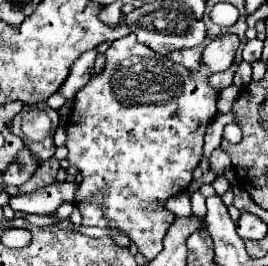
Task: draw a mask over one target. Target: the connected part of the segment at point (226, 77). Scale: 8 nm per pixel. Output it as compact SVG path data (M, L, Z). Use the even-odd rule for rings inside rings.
M238 49L236 59L234 59L234 63L230 65L230 69L226 69L226 71L222 71L222 73L214 73L214 75L210 77L210 85L212 85L216 91L222 91L224 87L232 85L232 77L234 77L234 71L236 71L236 67L240 65L240 61L242 61L242 55L240 55L240 49Z

